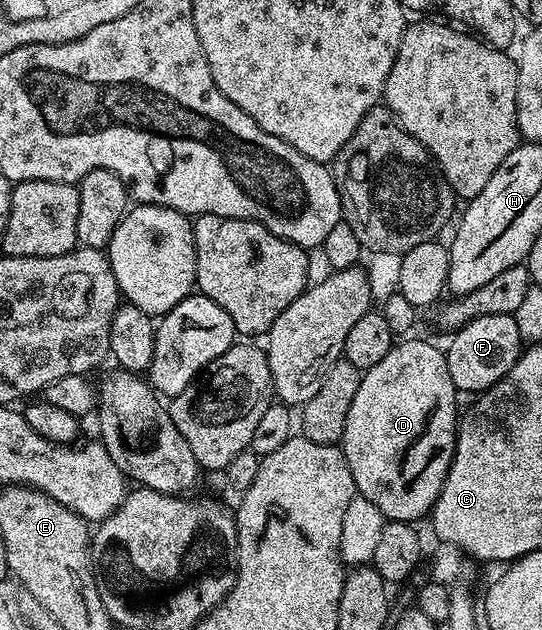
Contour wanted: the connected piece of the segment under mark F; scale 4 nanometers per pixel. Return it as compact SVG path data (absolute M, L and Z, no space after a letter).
M512 315L476 317L457 328L451 335L454 336L450 339L450 347L445 348L448 373L455 387L462 393L481 393L502 382L524 350L524 342Z

